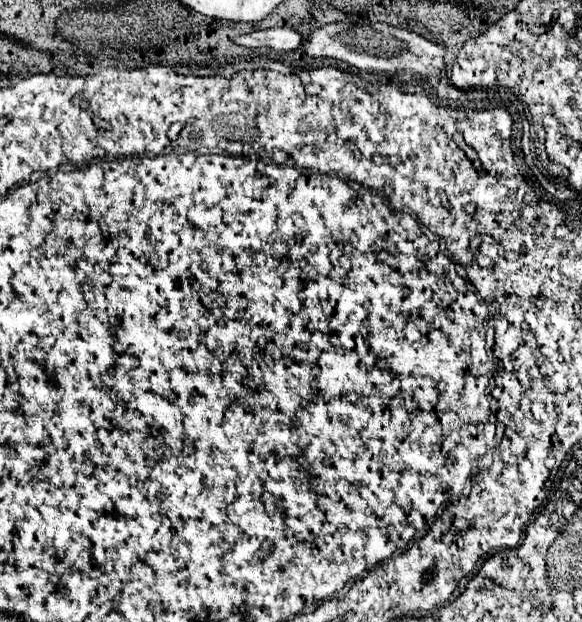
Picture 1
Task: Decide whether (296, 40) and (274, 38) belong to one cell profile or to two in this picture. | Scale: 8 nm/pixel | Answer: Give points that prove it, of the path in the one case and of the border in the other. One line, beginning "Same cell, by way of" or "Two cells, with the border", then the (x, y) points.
Same cell, by way of (285, 37)

